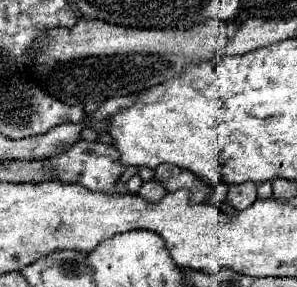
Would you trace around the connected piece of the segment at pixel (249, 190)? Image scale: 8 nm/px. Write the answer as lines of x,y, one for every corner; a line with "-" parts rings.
244,183
244,185
230,185
228,187
228,197
226,201
242,211
246,209
246,205
252,205
252,201
256,201
256,185
254,183

